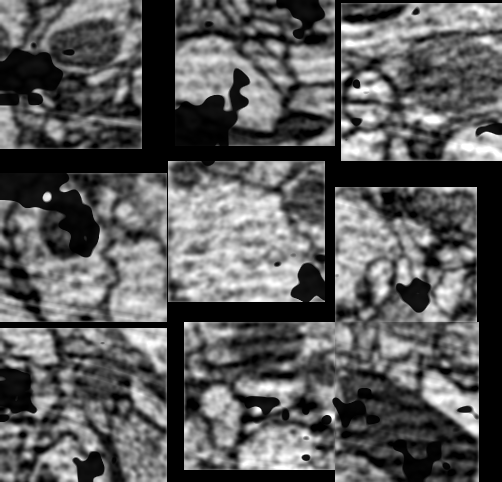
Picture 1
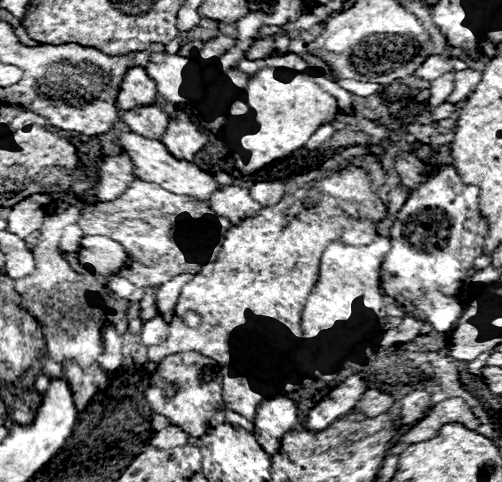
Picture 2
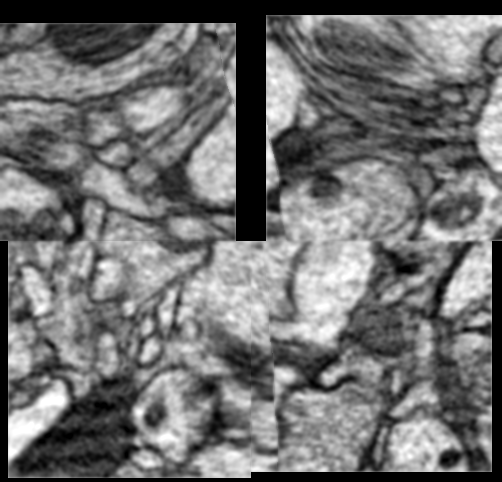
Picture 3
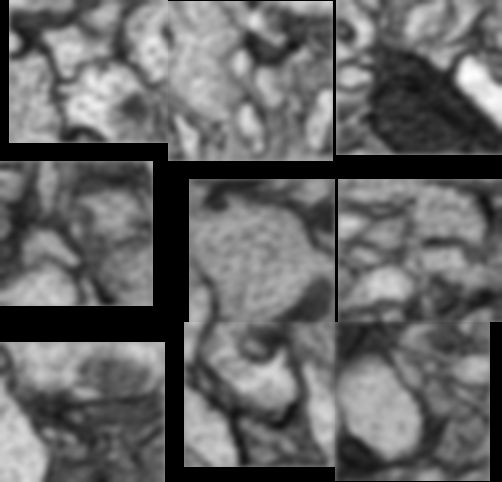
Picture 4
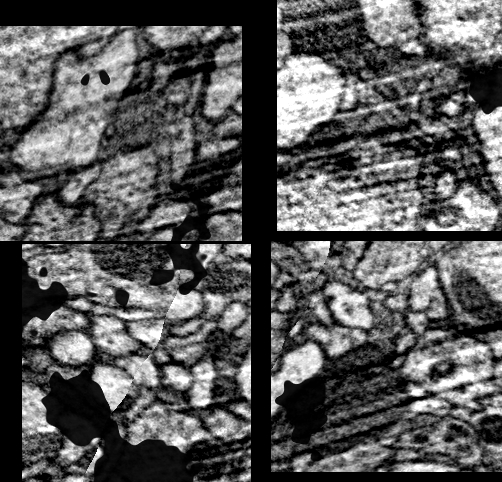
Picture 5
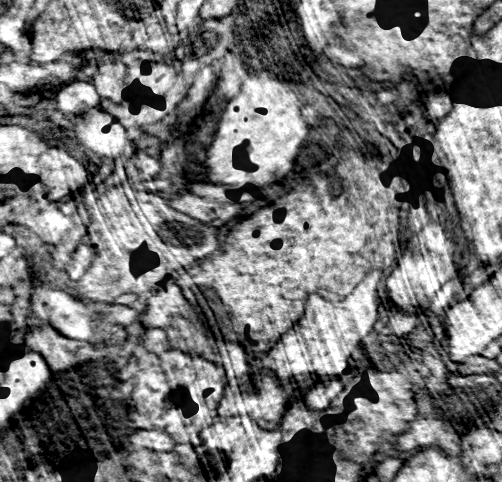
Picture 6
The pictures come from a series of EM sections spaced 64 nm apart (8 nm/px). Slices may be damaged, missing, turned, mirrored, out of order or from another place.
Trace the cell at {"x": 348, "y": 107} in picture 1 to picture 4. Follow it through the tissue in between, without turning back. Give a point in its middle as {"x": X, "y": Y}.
{"x": 364, "y": 254}

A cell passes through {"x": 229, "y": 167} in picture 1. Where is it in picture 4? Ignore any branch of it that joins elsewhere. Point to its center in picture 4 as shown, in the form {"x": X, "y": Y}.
{"x": 280, "y": 185}

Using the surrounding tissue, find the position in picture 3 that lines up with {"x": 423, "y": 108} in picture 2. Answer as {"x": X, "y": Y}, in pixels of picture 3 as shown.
{"x": 435, "y": 113}

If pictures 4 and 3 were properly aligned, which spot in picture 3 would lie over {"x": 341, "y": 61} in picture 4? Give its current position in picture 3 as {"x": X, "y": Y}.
{"x": 153, "y": 447}

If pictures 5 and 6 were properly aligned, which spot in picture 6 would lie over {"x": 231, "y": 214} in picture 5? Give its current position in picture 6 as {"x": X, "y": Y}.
{"x": 498, "y": 435}

